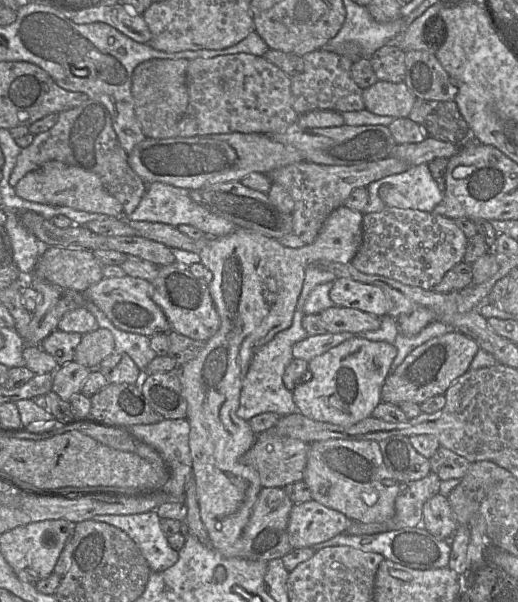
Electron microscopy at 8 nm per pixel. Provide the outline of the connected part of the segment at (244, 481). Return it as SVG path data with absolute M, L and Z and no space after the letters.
M342 205L327 217L315 241L301 248L285 247L277 239L250 229L237 228L225 236L207 236L208 242L199 252L201 263L213 274L209 291L221 326L196 358L179 367L180 379L188 404L192 475L196 483L200 517L207 530L210 546L227 558L244 558L242 533L263 488L258 472L242 462L242 457L257 436L249 422L237 415L244 377L255 351L291 326L306 268L319 263L351 263L362 241L362 220L363 213Z

